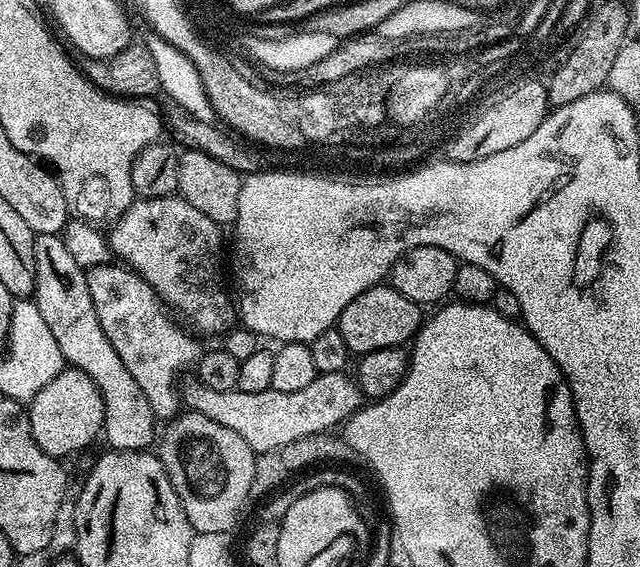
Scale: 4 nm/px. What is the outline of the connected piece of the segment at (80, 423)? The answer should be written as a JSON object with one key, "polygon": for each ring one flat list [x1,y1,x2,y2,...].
{"polygon":[[72,367,62,369,47,387,36,393,28,402,27,412,33,438,44,453,58,459,87,448,96,437,98,440,105,424,105,400,97,382,81,369]]}

